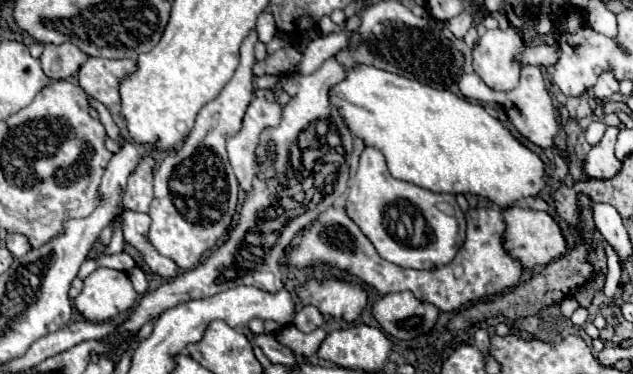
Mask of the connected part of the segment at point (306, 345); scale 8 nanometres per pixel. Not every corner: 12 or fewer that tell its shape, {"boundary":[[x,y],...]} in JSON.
{"boundary":[[286,325],[276,339],[294,355],[310,357],[326,337],[324,329],[302,333]]}

